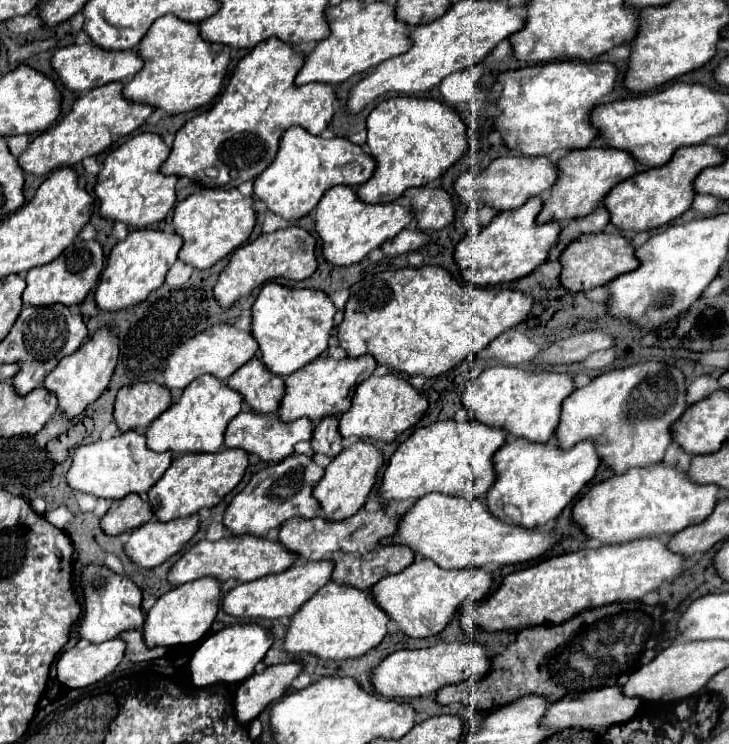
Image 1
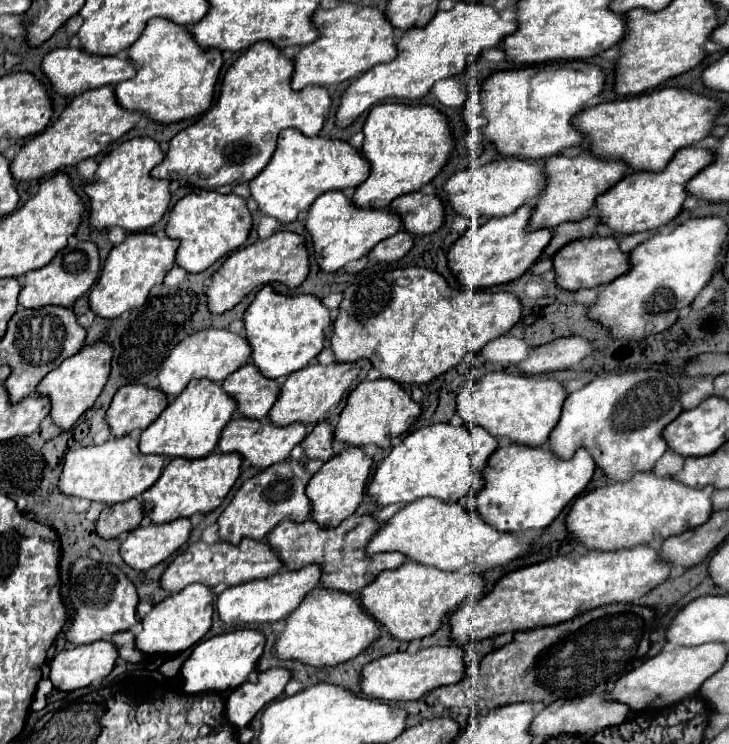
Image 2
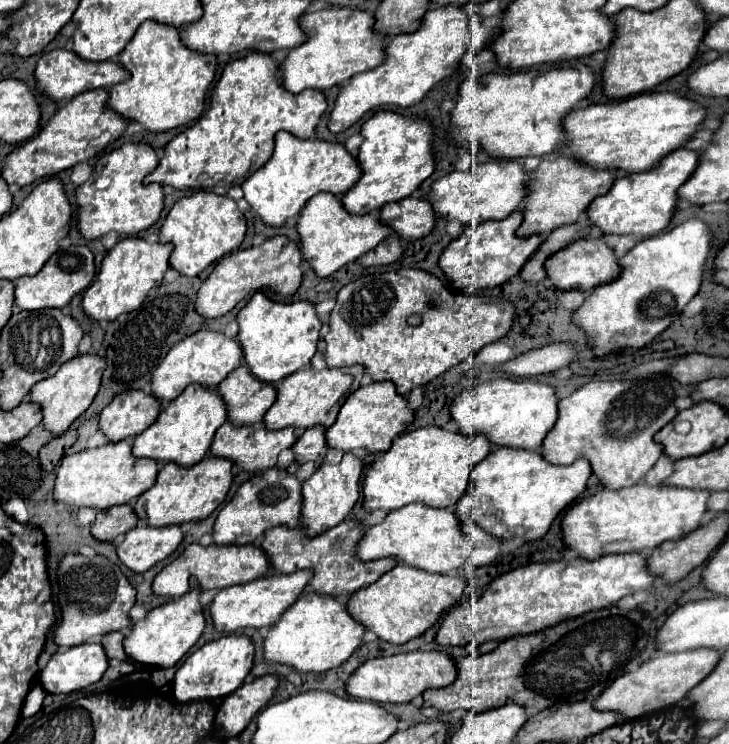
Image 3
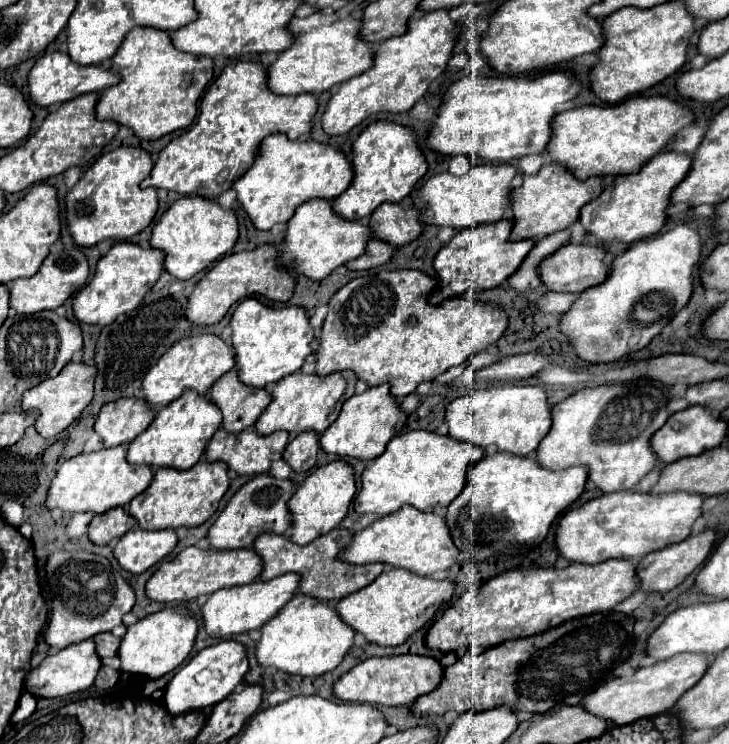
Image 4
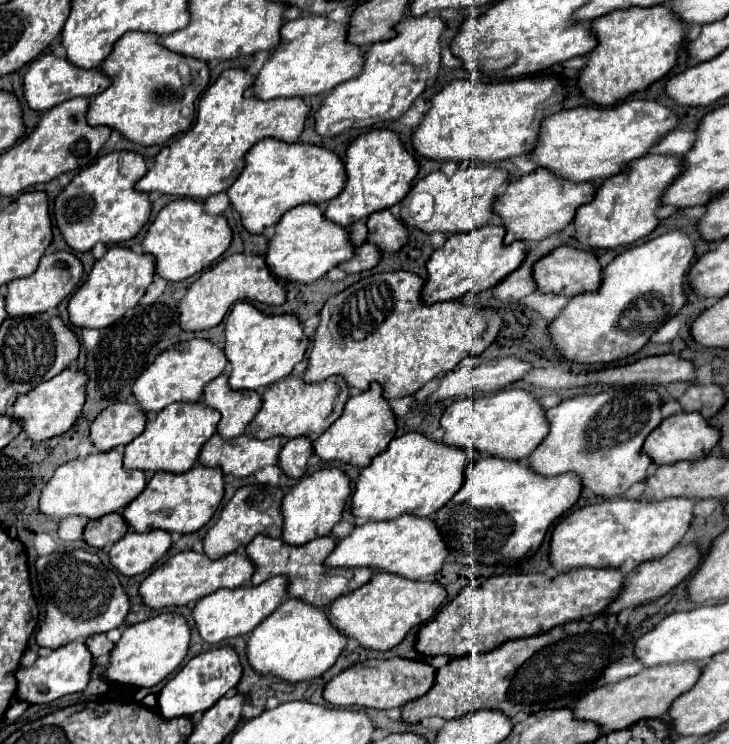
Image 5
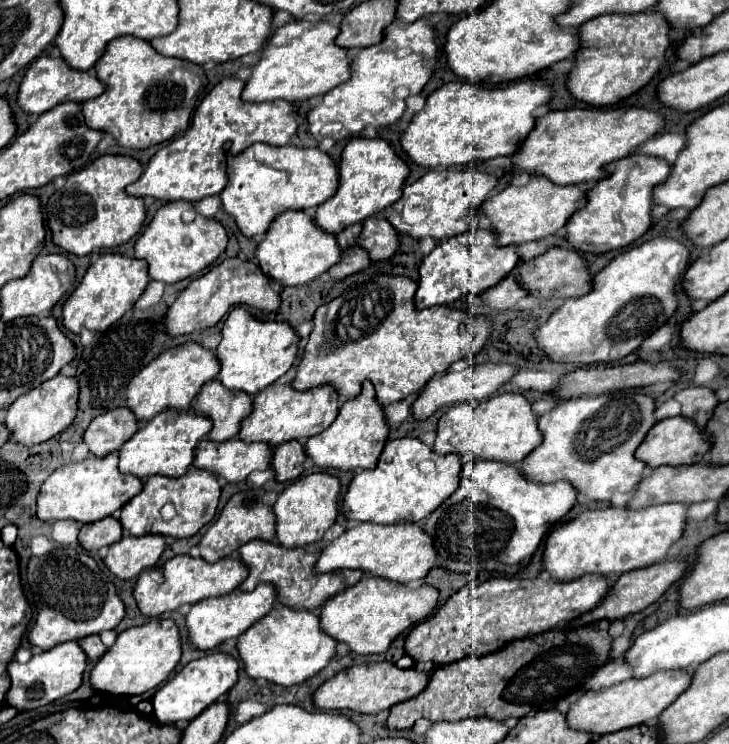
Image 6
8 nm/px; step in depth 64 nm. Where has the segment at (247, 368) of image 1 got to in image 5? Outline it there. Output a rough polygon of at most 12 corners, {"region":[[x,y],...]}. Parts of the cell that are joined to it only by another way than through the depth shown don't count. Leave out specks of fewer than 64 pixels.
{"region":[[204,386],[202,402],[220,412],[216,434],[244,434],[262,406],[258,392]]}

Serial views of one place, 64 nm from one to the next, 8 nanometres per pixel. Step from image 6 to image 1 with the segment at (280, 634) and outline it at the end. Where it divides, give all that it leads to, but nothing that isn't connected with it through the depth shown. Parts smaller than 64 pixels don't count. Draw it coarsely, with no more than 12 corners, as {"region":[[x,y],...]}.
{"region":[[326,584],[290,618],[284,652],[358,658],[390,620]]}

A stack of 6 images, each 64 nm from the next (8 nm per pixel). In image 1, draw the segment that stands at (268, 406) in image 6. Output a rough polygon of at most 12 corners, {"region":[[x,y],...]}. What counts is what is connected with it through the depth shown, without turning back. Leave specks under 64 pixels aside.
{"region":[[320,356],[290,374],[278,416],[318,422],[350,408],[374,358]]}

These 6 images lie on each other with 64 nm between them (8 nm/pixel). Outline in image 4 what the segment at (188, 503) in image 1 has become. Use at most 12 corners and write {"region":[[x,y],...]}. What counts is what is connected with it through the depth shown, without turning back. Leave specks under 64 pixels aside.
{"region":[[222,462],[162,468],[128,506],[142,530],[196,528],[228,490]]}

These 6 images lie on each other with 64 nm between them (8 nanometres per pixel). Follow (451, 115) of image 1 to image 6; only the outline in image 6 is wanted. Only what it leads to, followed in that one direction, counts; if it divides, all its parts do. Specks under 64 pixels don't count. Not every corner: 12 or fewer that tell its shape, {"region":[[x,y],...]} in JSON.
{"region":[[350,140],[338,188],[316,208],[328,234],[398,200],[408,166],[386,140]]}

